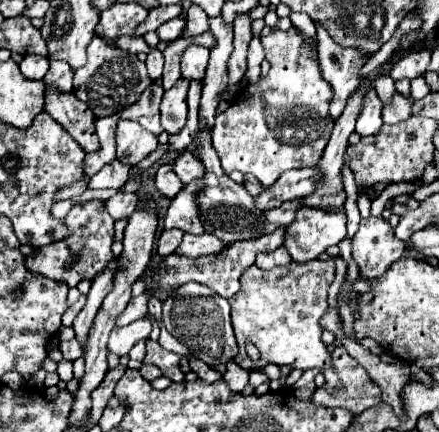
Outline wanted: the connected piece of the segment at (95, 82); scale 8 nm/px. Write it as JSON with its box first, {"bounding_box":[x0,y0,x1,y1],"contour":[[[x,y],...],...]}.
{"bounding_box":[73,37,153,117],"contour":[[[101,37],[91,39],[91,43],[87,45],[87,57],[89,57],[87,65],[81,67],[79,73],[75,73],[73,91],[79,101],[87,103],[95,117],[107,117],[123,111],[127,105],[133,105],[141,97],[147,85],[153,83],[145,63],[139,61],[137,55],[111,47]]]}

